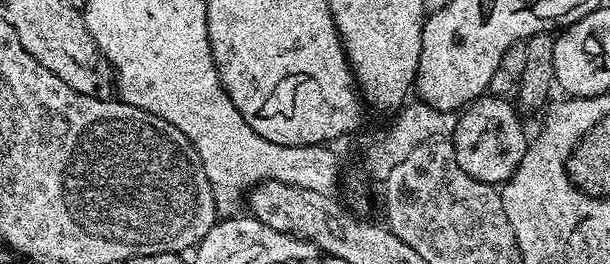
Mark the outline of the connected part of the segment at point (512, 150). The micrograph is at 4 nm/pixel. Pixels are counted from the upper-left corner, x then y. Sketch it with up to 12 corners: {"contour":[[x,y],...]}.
{"contour":[[509,98],[462,108],[452,142],[468,177],[501,185],[528,146]]}

